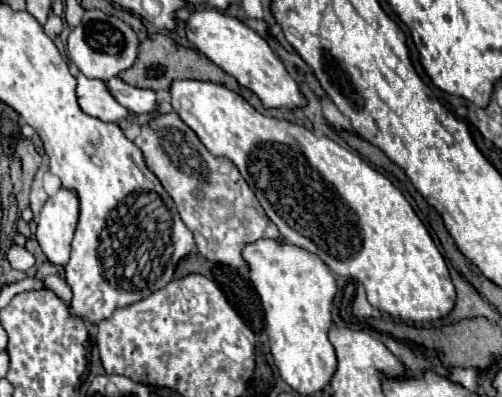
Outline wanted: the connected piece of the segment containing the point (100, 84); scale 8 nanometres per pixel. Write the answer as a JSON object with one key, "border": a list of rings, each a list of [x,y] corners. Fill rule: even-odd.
{"border":[[[79,75],[77,77],[77,97],[79,97],[79,107],[87,115],[97,117],[105,123],[109,121],[119,123],[129,117],[129,109],[125,109],[123,105],[115,101],[105,81],[87,79],[85,75]]]}

